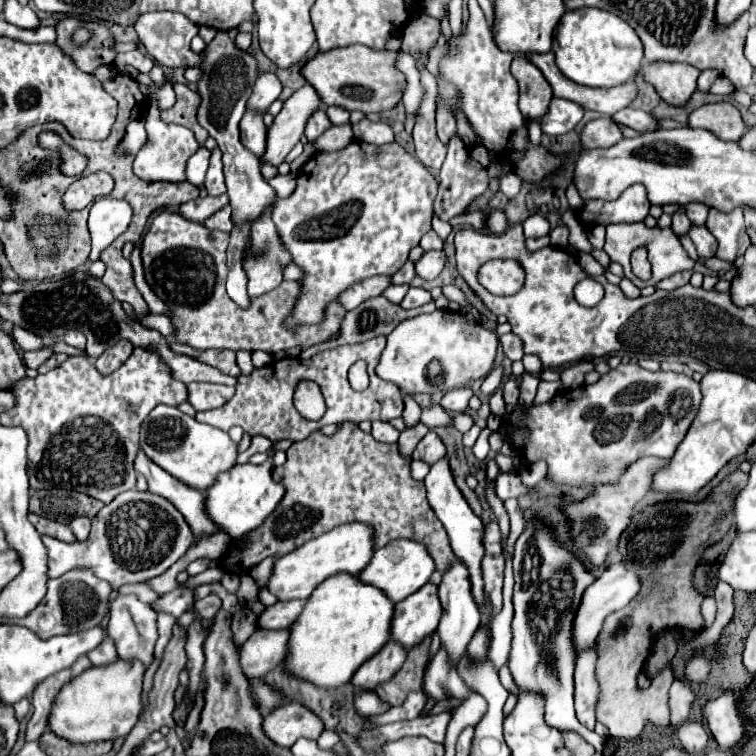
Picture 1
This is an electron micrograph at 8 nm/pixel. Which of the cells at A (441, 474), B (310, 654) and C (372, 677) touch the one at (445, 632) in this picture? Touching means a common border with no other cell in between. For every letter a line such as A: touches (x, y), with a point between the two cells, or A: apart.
A: touches (470, 586)
B: apart
C: apart

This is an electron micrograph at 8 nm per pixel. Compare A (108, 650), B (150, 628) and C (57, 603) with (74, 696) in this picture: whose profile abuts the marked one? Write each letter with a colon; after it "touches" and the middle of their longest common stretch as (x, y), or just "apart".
A: touches (105, 663)
B: touches (133, 657)
C: apart

